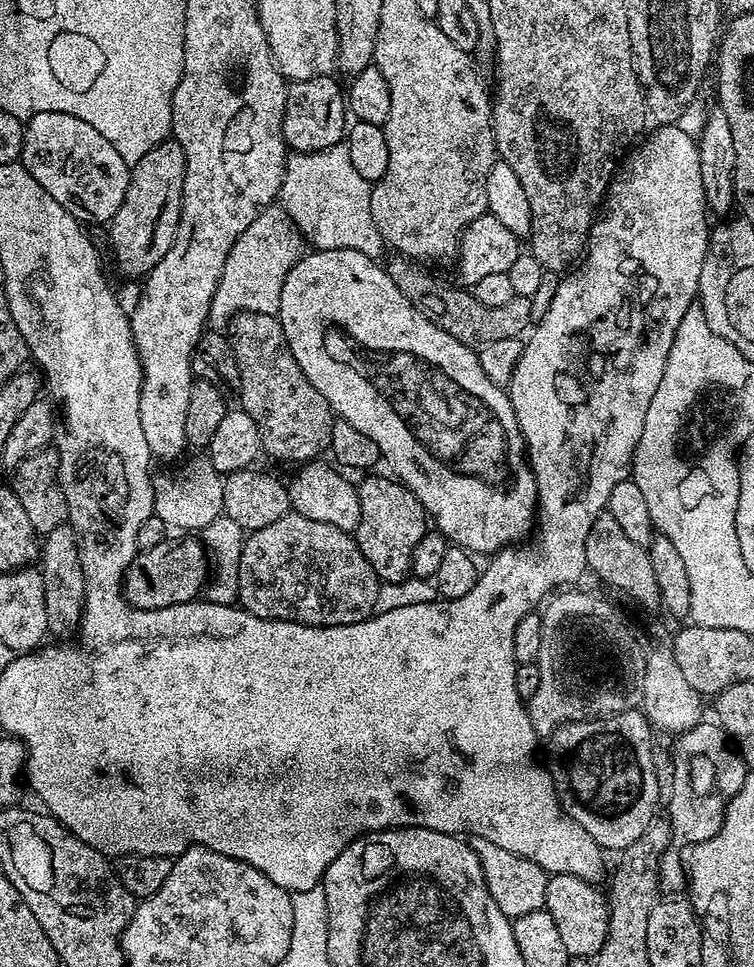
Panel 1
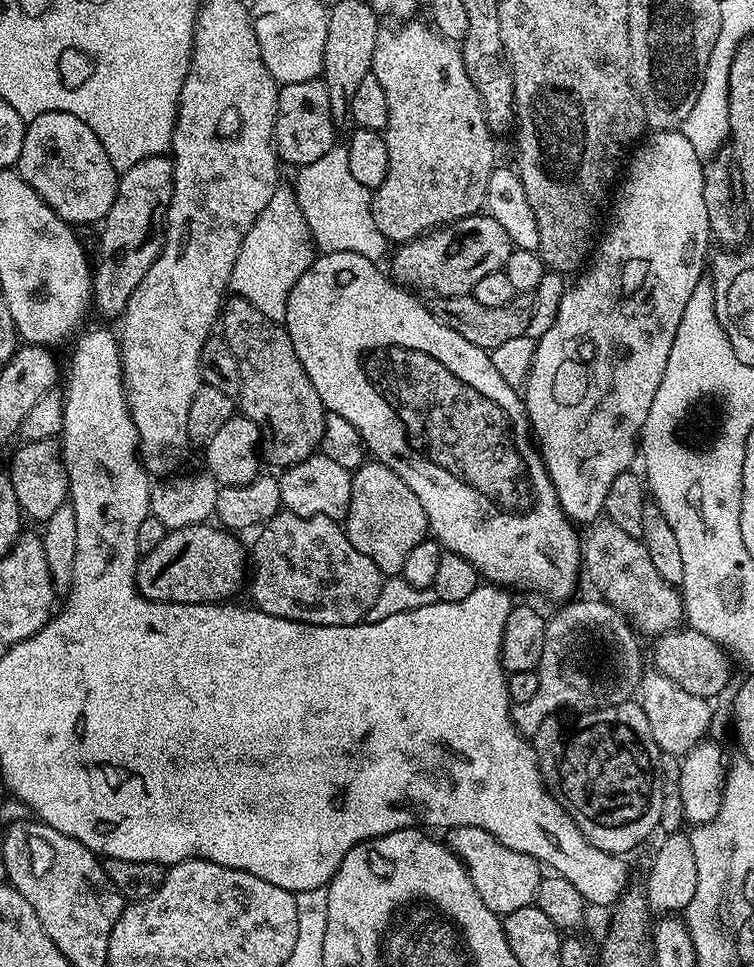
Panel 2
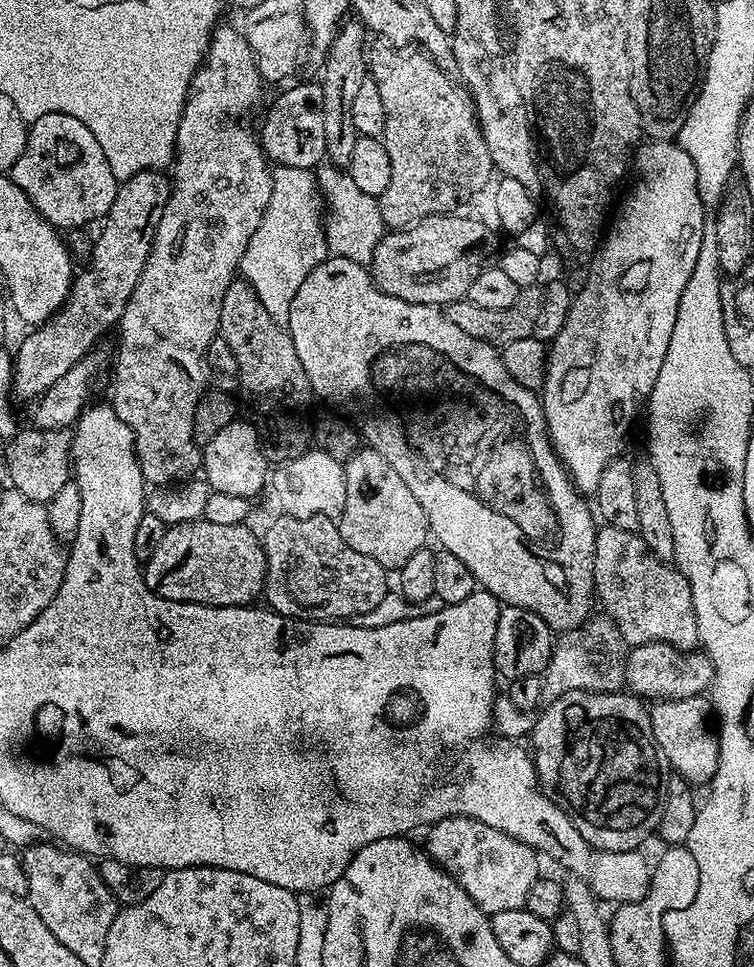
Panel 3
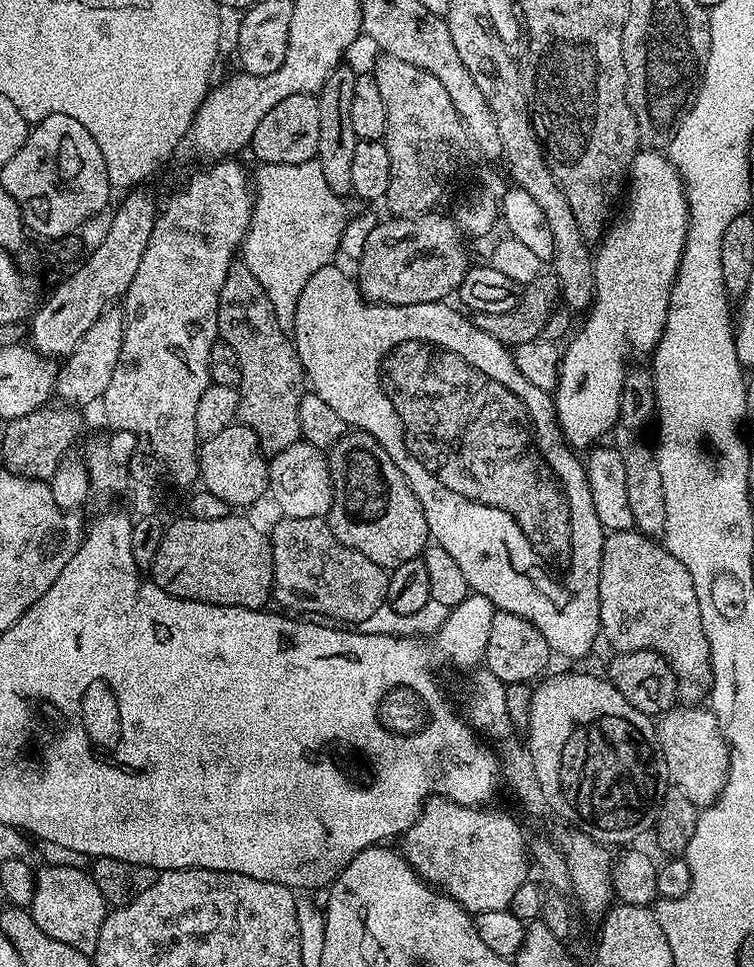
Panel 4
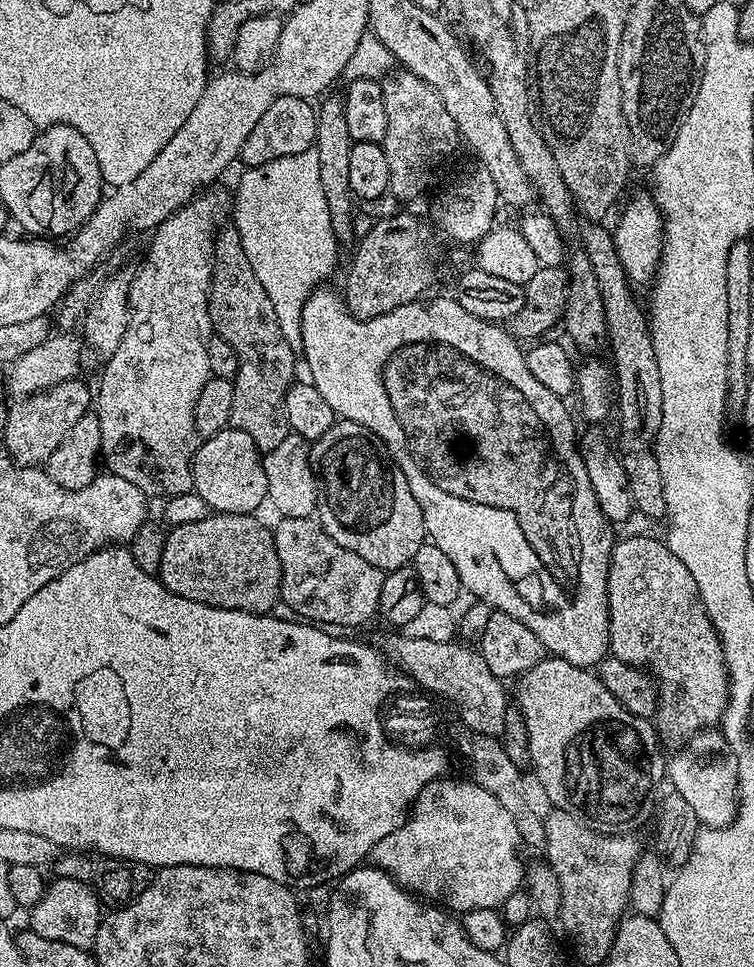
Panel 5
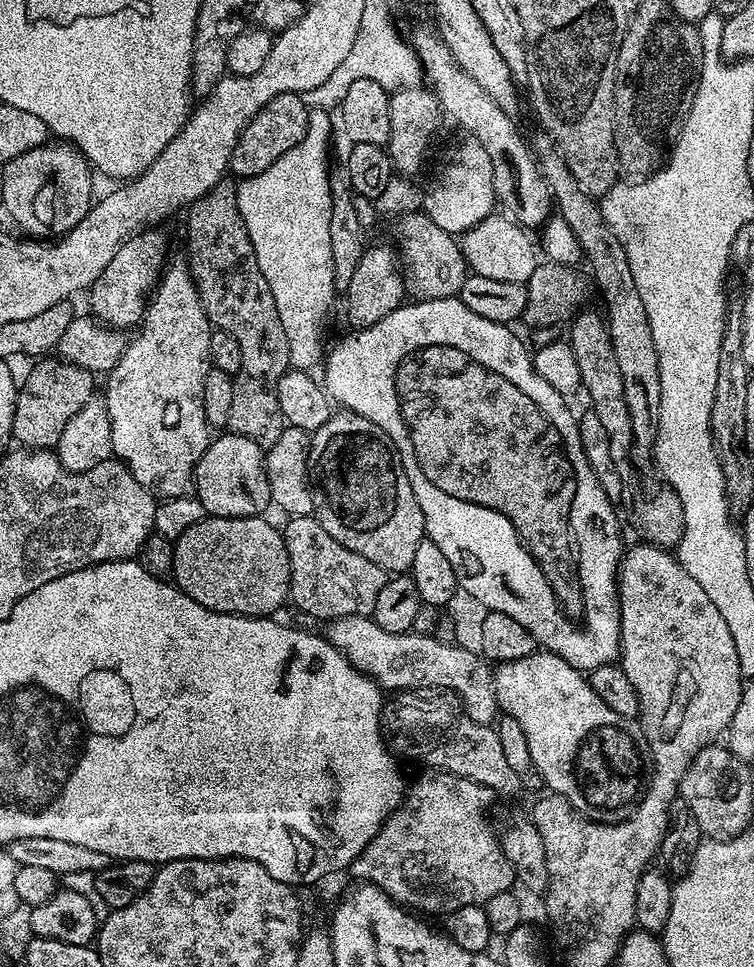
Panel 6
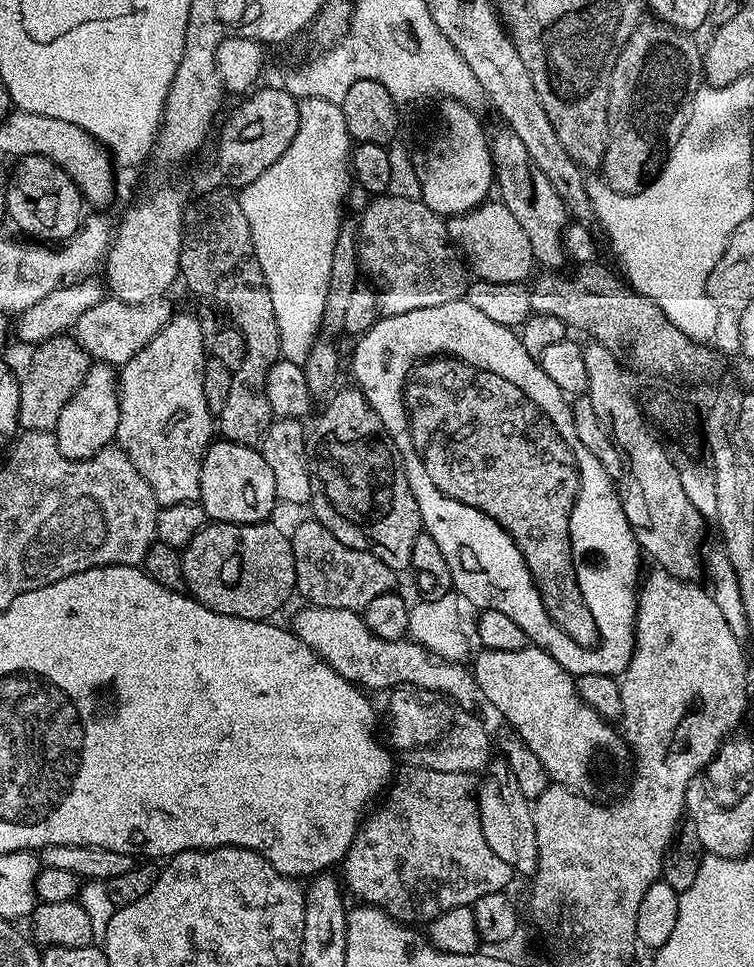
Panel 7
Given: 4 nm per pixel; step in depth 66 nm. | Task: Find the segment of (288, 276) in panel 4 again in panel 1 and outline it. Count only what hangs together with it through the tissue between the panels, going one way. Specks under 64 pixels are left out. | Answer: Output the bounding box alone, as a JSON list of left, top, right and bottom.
[207,206,301,329]

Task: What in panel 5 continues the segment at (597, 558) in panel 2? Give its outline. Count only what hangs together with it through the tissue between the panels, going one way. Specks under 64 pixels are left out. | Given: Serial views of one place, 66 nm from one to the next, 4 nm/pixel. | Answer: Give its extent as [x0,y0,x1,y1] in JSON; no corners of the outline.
[608,536,728,746]

